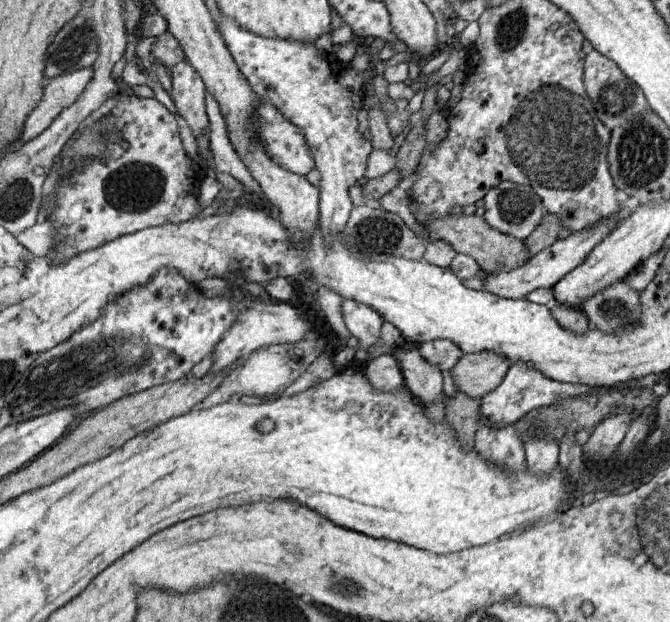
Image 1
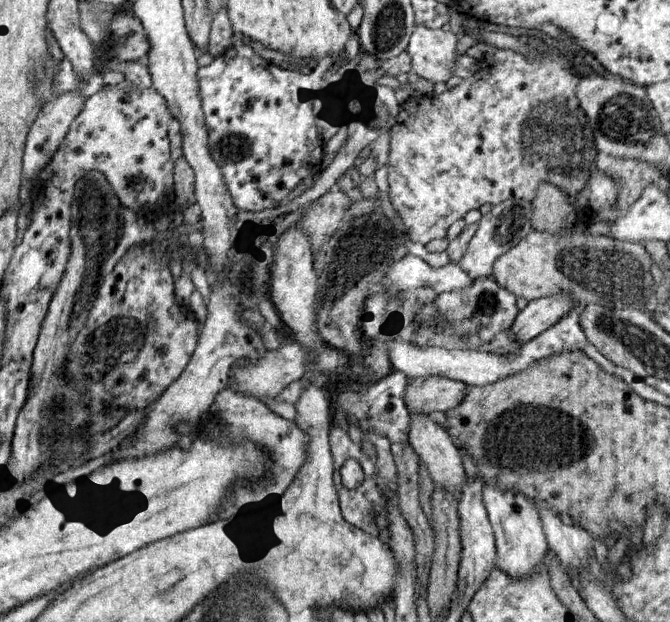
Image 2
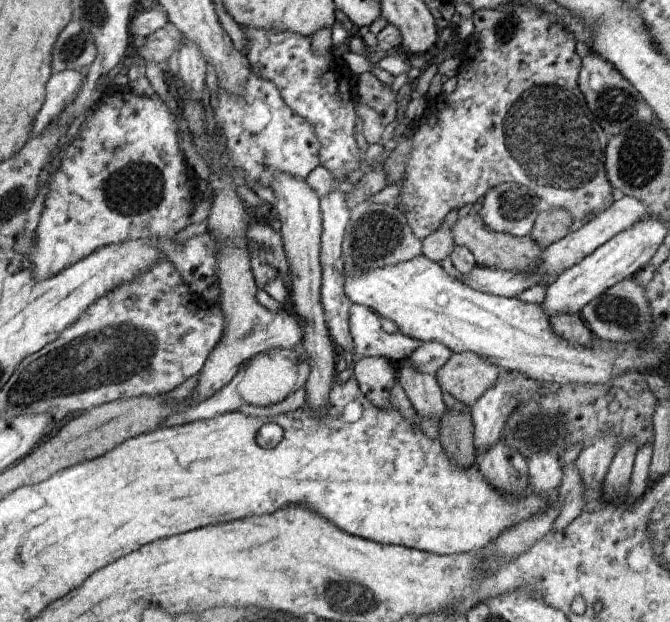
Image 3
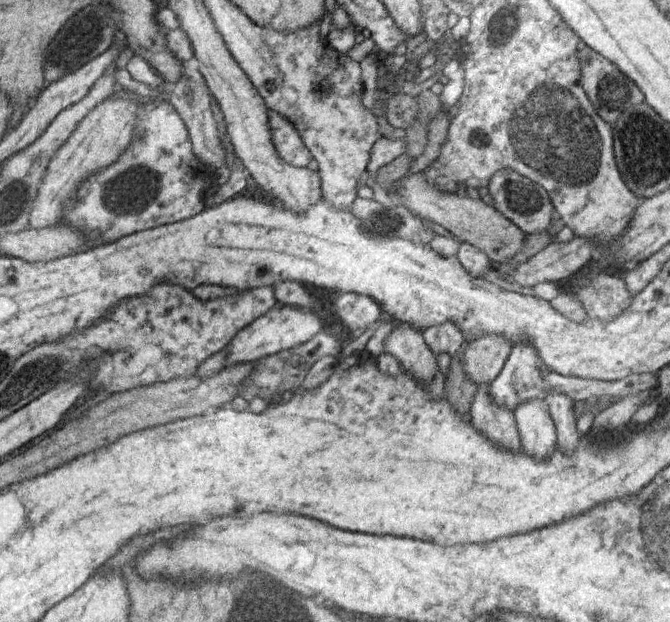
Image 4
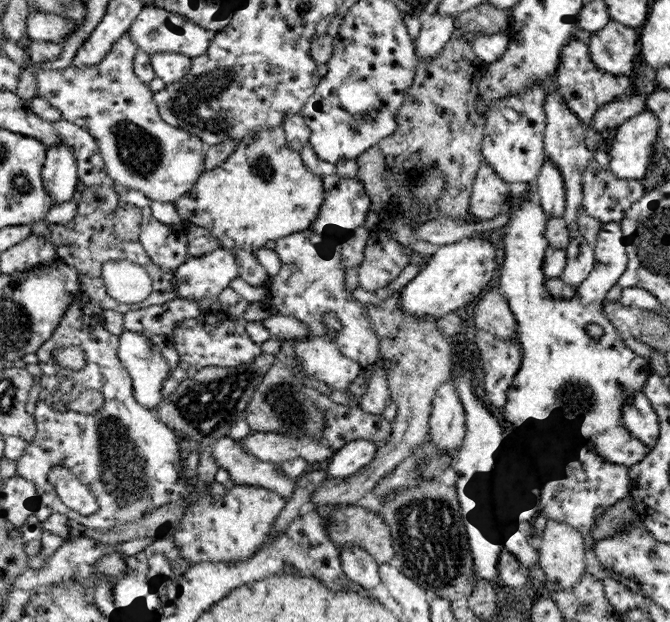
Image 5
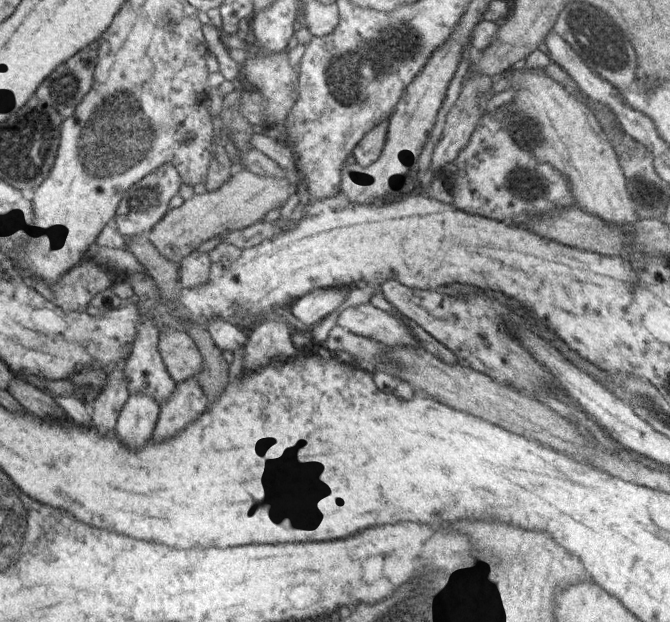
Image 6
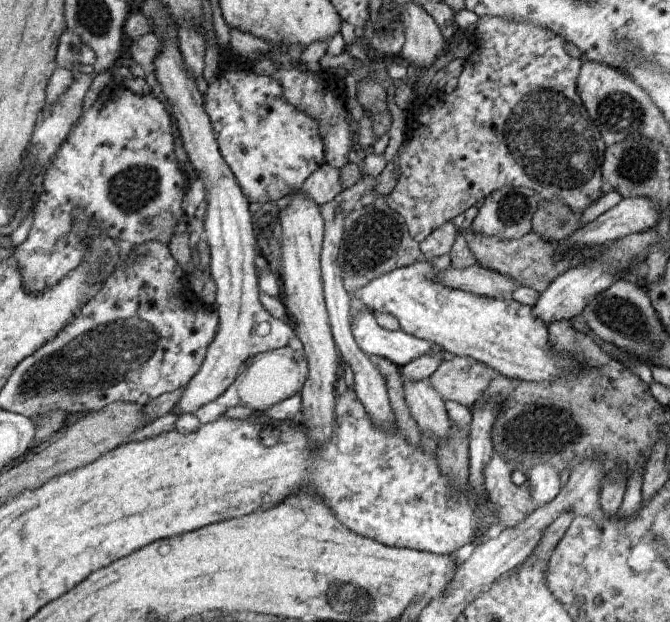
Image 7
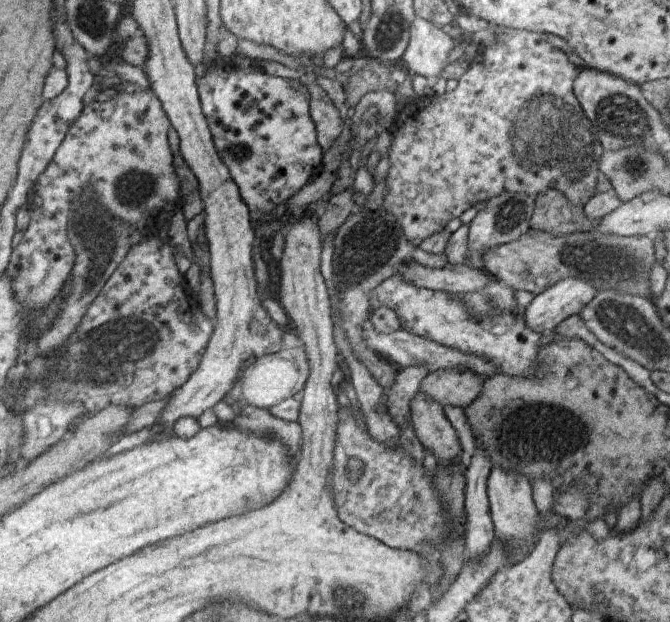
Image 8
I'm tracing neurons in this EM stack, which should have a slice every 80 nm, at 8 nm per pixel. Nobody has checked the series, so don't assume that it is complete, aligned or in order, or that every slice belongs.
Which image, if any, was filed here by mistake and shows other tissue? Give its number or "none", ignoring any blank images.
5

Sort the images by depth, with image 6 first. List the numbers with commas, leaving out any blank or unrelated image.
6, 4, 1, 3, 7, 8, 2

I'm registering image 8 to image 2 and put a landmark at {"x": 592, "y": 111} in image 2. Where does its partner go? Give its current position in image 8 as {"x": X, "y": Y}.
{"x": 586, "y": 112}

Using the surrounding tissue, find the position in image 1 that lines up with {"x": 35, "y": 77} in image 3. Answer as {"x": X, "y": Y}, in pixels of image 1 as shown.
{"x": 33, "y": 78}

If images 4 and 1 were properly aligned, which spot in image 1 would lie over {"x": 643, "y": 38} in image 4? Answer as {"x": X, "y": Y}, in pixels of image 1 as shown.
{"x": 646, "y": 39}

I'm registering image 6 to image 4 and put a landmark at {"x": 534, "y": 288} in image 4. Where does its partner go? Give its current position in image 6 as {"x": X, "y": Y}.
{"x": 138, "y": 291}

